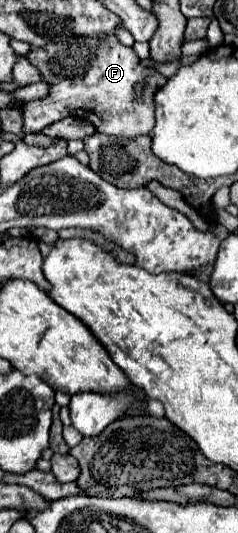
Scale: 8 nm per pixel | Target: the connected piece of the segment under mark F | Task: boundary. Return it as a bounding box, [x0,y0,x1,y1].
[22,39,166,139]

